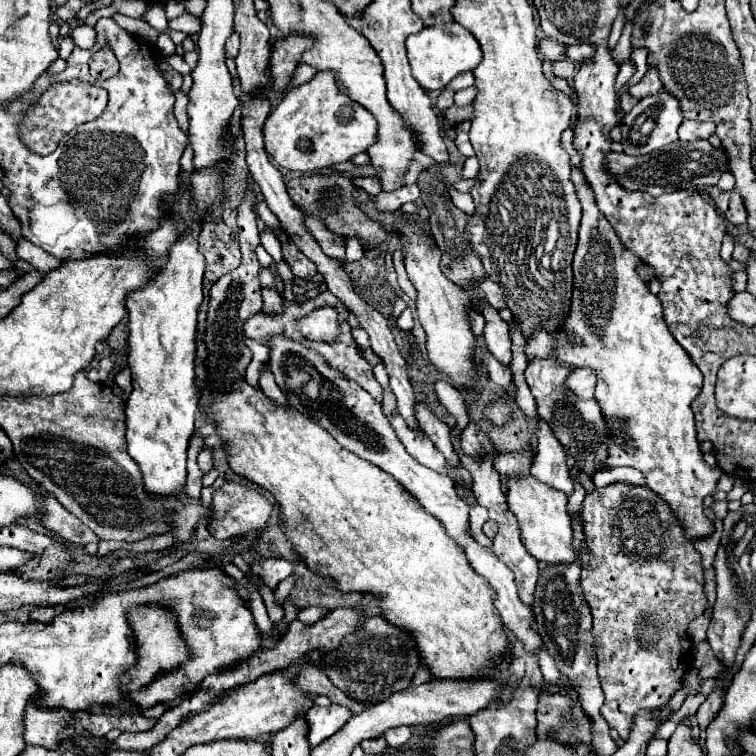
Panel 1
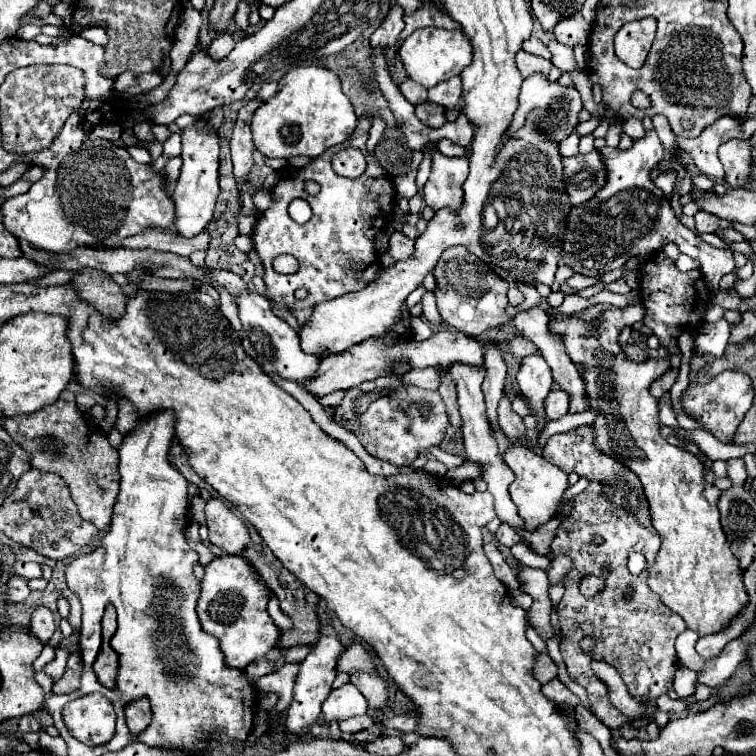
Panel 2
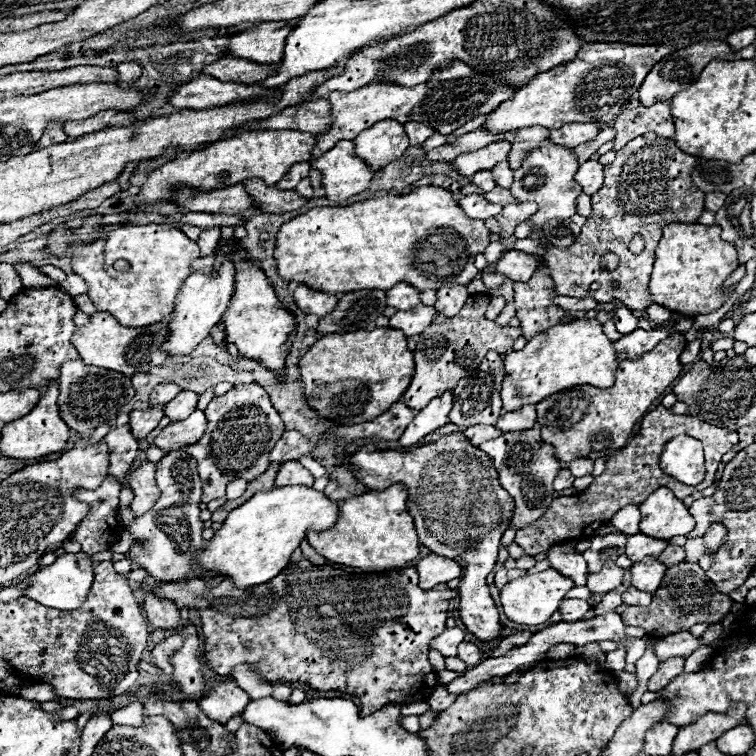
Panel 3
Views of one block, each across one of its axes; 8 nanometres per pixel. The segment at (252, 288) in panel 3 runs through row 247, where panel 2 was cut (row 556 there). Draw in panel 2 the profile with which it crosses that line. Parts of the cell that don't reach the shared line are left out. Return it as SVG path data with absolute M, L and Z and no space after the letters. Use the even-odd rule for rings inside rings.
M218 556L204 566L202 594L198 598L198 618L202 628L216 636L226 638L226 666L244 670L250 662L264 658L276 646L280 630L266 612L270 590L260 584L260 576L242 556Z

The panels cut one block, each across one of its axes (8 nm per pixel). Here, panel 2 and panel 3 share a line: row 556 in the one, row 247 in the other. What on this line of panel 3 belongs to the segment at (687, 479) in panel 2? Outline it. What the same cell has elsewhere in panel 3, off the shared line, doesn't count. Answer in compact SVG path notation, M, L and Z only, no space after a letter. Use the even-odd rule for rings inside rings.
M668 224L662 228L662 238L656 246L654 270L650 274L650 296L656 304L678 310L684 316L710 314L724 306L736 286L722 290L726 278L740 266L734 244L720 238L720 228L704 224Z

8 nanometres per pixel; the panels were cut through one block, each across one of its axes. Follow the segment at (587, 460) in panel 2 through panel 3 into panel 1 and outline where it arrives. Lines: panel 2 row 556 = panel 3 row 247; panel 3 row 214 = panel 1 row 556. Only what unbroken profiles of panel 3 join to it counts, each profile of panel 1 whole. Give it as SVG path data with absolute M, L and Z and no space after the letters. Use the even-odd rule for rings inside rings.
M614 482L614 484L608 484L604 488L594 488L590 494L586 494L586 500L584 500L584 534L586 534L586 542L588 542L588 550L590 550L590 560L582 568L582 590L584 590L584 598L590 606L592 620L594 620L592 636L594 636L594 650L596 650L596 658L598 658L598 678L600 678L600 684L602 684L602 690L606 696L604 706L602 706L602 716L608 722L608 726L614 728L622 740L626 740L630 734L630 724L632 724L634 714L638 710L644 710L644 708L652 708L652 710L662 708L670 700L670 696L682 686L682 676L692 666L692 642L686 634L686 628L694 618L702 616L706 606L708 606L708 600L706 600L704 590L702 590L704 576L702 576L700 554L696 552L692 542L688 542L684 538L680 522L672 516L668 504L656 492L652 492L646 486L634 486L634 484L626 484L626 482ZM658 552L660 552L660 566L654 566L654 570L652 570L652 566L646 566L646 564L652 562L654 558L658 558Z

